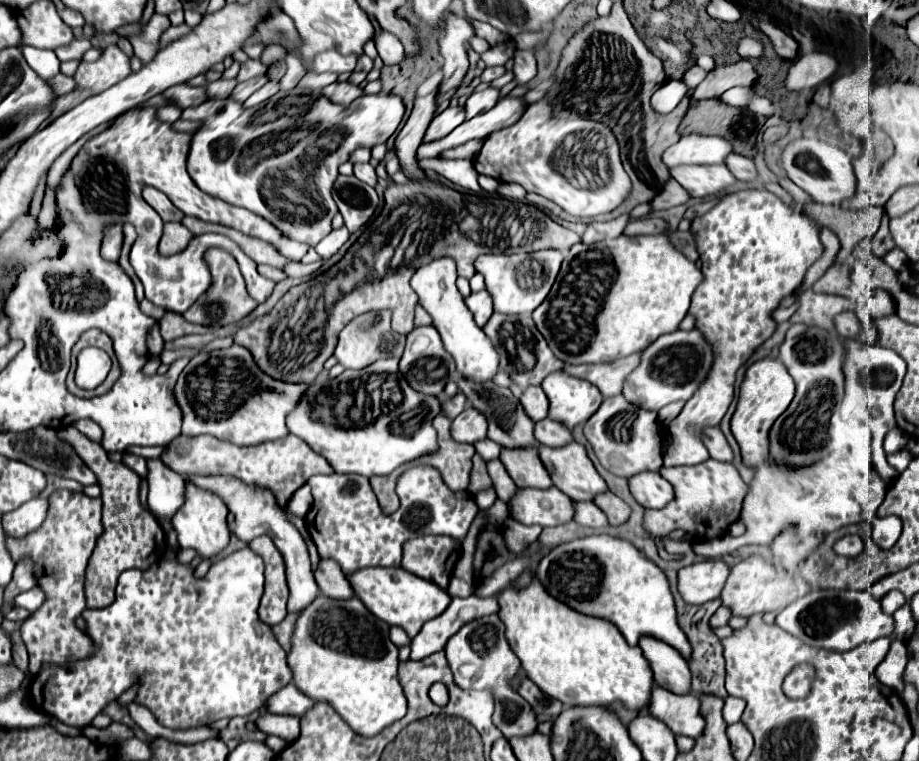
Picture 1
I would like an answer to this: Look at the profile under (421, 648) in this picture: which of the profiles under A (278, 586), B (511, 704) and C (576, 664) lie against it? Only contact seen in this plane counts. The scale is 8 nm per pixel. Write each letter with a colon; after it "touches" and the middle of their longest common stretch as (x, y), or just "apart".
A: apart
B: touches (464, 625)
C: touches (497, 603)

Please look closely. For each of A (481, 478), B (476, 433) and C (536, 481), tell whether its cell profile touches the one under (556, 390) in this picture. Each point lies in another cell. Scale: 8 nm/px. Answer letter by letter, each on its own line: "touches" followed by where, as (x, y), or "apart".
A: apart
B: apart
C: apart

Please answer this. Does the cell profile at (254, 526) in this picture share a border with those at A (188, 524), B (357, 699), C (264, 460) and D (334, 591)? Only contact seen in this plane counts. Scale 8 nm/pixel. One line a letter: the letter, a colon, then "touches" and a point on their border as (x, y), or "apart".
A: touches (211, 491)
B: touches (308, 603)
C: touches (242, 482)
D: touches (315, 582)

